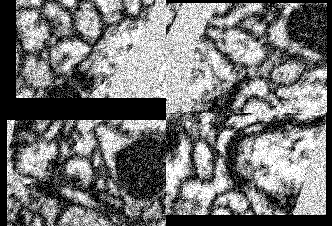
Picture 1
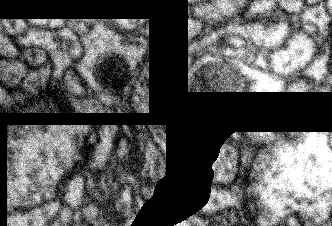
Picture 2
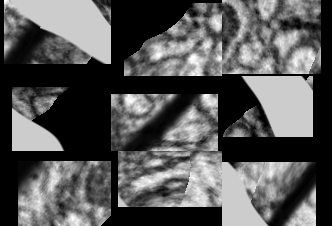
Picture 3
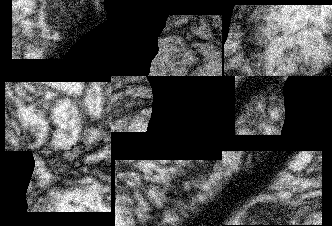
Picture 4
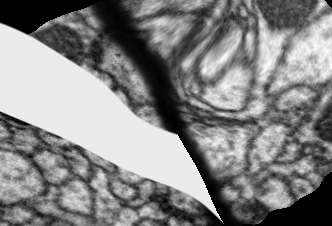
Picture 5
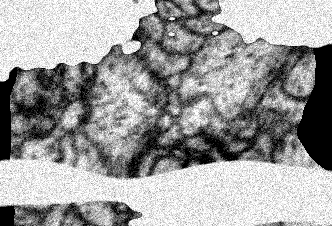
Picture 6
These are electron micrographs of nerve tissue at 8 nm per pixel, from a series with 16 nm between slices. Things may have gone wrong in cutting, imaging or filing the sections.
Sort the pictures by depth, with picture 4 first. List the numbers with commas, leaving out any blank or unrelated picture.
4, 2, 3, 6, 1, 5

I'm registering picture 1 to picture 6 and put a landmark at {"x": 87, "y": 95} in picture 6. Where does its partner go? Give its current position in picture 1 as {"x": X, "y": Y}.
{"x": 285, "y": 125}

